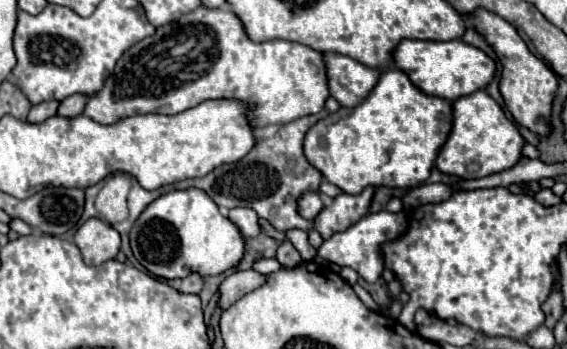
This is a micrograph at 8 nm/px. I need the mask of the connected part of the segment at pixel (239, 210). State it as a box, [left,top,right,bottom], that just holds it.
[228,207,260,237]

